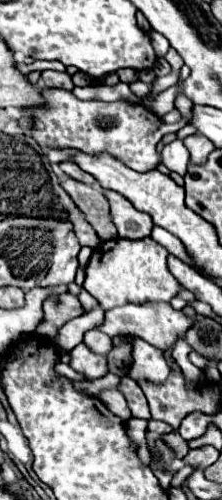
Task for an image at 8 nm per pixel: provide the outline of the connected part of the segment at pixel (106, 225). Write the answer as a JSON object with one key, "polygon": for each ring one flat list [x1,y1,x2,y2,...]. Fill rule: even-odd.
{"polygon":[[69,176,63,180,61,186,65,188,65,192,69,192,73,202,81,208,85,218,93,224,99,238,103,238,103,240,117,238,117,230,109,218,109,204,99,188,87,186]]}

